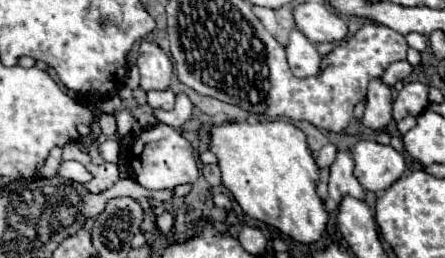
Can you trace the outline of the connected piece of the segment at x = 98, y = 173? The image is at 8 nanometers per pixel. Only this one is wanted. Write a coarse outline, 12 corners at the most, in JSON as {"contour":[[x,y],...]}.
{"contour":[[89,164],[87,190],[105,190],[119,180],[117,164]]}

